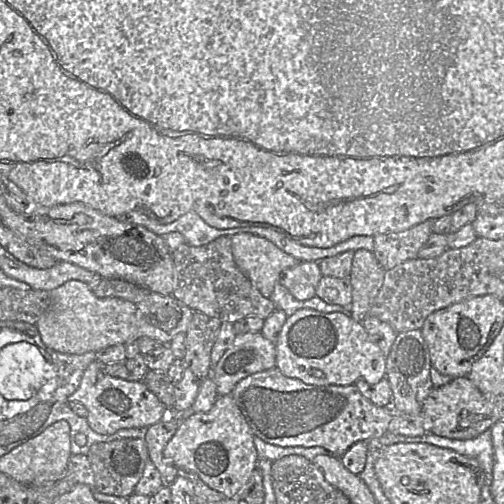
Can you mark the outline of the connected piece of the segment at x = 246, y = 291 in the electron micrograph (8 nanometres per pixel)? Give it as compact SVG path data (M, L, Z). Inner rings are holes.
M222 236L198 247L185 243L172 254L176 270L173 297L194 312L233 324L247 317L260 317L265 320L276 310L274 303L264 297L236 265L231 236Z

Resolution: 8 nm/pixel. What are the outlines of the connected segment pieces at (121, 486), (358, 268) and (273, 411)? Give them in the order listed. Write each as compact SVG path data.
M142 438L121 439L94 444L87 457L94 473L94 491L118 497L129 497L143 475L149 453Z
M371 250L355 251L348 277L352 301L350 307L345 307L354 320L362 322L369 314L382 286L385 272Z
M276 367L252 374L241 380L231 393L253 435L280 447L322 447L331 455L341 457L352 445L378 438L388 432L394 415L391 406L377 406L364 397L354 385L315 386L289 378Z

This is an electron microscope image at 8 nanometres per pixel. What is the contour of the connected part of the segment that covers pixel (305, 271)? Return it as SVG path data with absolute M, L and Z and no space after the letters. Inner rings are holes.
M299 262L281 273L279 284L297 300L305 301L315 297L316 287L322 277L318 262Z

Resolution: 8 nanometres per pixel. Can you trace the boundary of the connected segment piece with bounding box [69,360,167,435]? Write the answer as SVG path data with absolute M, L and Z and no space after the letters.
M97 360L93 361L85 370L77 390L69 396L69 402L76 401L86 407L86 419L94 432L109 435L125 428L148 428L162 421L167 408L142 381L111 377L104 372L104 366Z

